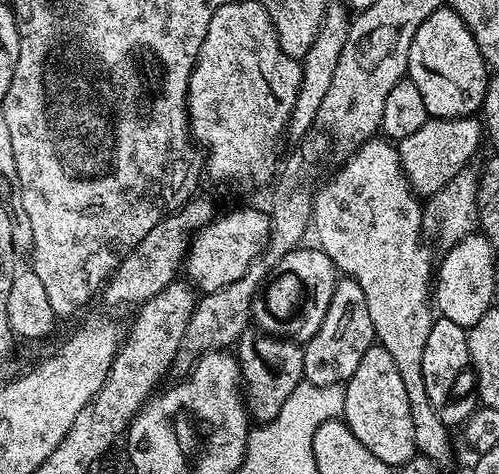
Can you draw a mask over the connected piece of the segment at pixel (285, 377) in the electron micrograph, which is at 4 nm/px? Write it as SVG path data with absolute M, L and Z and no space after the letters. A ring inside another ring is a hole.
M251 327L243 333L236 346L238 370L242 372L241 384L244 386L244 400L249 416L255 422L265 423L280 415L280 407L288 400L288 395L304 379L303 346L299 342L271 337L257 327Z

